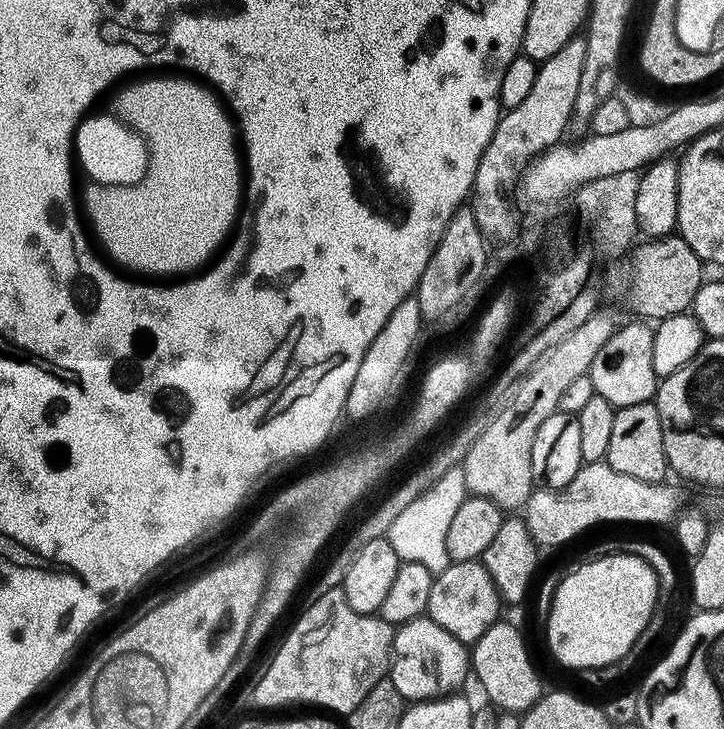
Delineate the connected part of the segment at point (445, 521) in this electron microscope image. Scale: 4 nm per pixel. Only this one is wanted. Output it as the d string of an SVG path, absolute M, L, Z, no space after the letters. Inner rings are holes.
M458 467L449 470L443 478L438 478L438 482L434 482L434 486L430 486L422 498L414 498L414 502L410 502L410 506L398 514L386 537L400 561L419 562L434 574L446 570L450 563L446 554L446 533L450 531L450 522L458 506L462 506L468 495L463 467Z

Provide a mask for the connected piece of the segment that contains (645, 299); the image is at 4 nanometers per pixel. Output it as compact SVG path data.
M679 234L649 239L636 252L636 272L630 265L620 262L612 284L620 292L628 292L628 300L636 304L637 317L659 322L671 316L683 316L691 309L698 290L706 282L706 265L690 250L690 246Z

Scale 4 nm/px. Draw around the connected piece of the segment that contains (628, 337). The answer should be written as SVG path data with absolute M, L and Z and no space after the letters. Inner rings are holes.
M636 323L640 324L628 324L625 328L623 325L608 339L606 346L598 350L598 358L592 363L590 375L596 395L606 398L615 409L649 403L656 395L658 377L654 370L653 329L647 323Z

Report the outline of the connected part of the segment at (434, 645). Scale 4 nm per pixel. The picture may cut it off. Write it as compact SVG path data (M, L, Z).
M426 614L414 618L396 628L390 679L394 690L398 690L406 702L438 700L459 693L463 689L460 687L470 680L469 645L454 638L450 630L442 630L442 626Z

